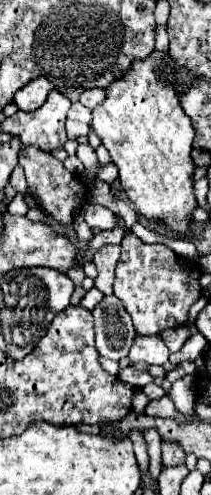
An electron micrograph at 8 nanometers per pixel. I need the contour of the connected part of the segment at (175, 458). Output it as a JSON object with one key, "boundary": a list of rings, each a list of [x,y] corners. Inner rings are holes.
{"boundary":[[[163,442],[161,446],[162,464],[165,467],[178,466],[185,462],[186,454],[176,442]]]}

